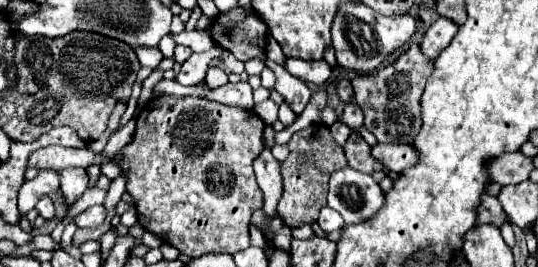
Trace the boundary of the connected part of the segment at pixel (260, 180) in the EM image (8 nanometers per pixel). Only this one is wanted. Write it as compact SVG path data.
M265 148L259 158L255 158L253 162L255 168L255 176L257 176L257 184L263 190L265 196L265 214L267 216L275 216L275 208L277 202L281 198L281 190L283 190L283 178L281 178L281 162L273 158L271 150Z

